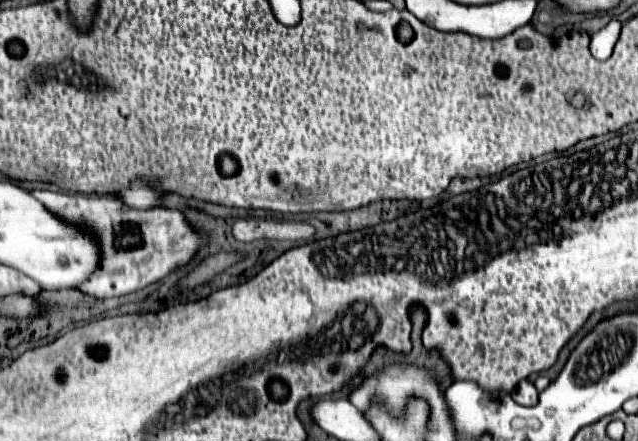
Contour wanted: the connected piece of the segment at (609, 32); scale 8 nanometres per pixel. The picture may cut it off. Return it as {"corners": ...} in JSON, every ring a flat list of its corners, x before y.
{"corners":[[614,19,602,31,598,31,592,37,592,41,590,41,590,53,592,53,594,59,606,61,612,55,614,45,618,43,618,37,620,37,620,27,622,27,622,23]]}

